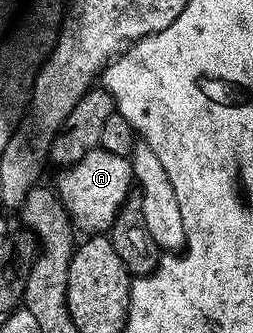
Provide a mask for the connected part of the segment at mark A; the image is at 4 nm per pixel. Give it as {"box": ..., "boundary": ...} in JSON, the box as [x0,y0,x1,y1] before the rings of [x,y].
{"box":[57,148,133,234],"boundary":[[[94,148],[81,162],[64,167],[59,176],[57,195],[63,201],[68,216],[87,234],[103,234],[117,218],[127,195],[133,191],[131,162],[128,157],[109,154],[104,148]]]}

